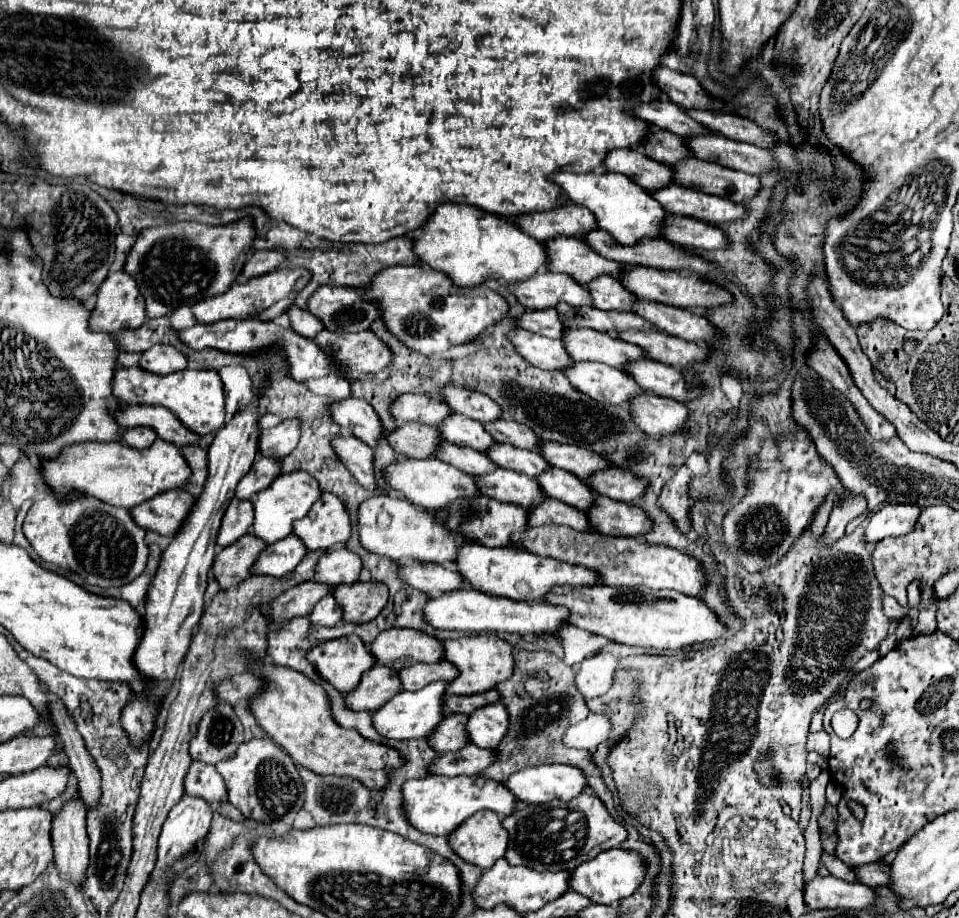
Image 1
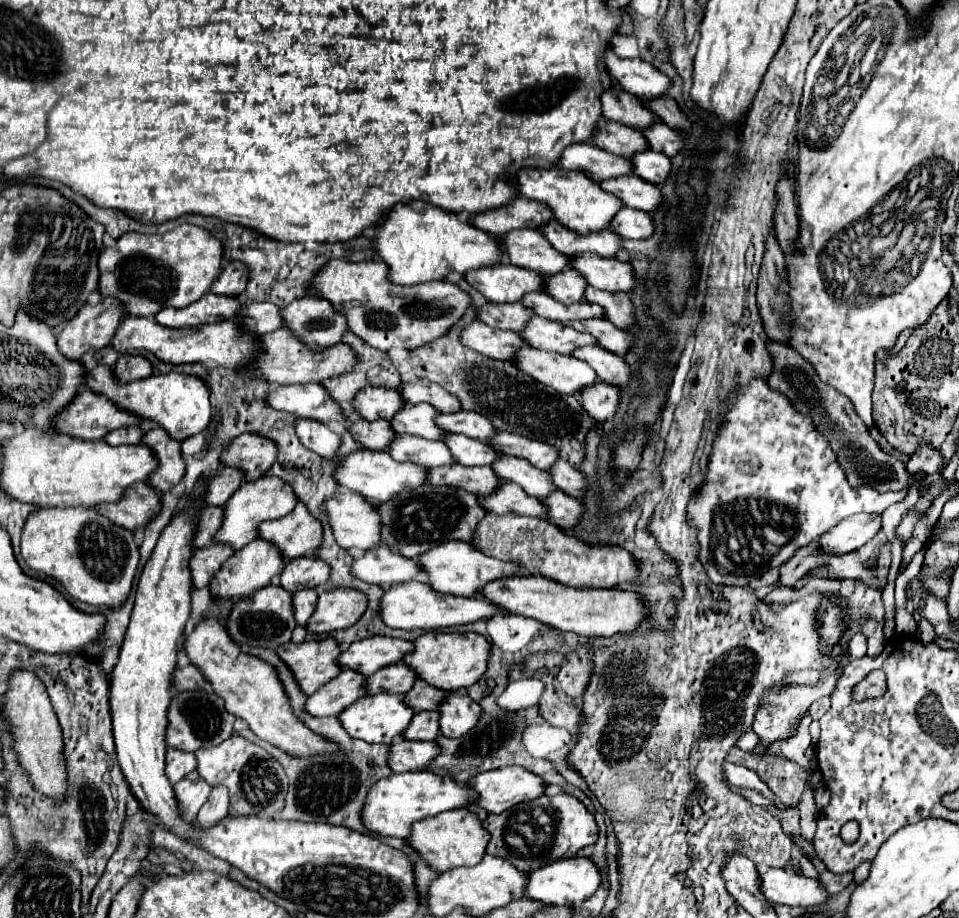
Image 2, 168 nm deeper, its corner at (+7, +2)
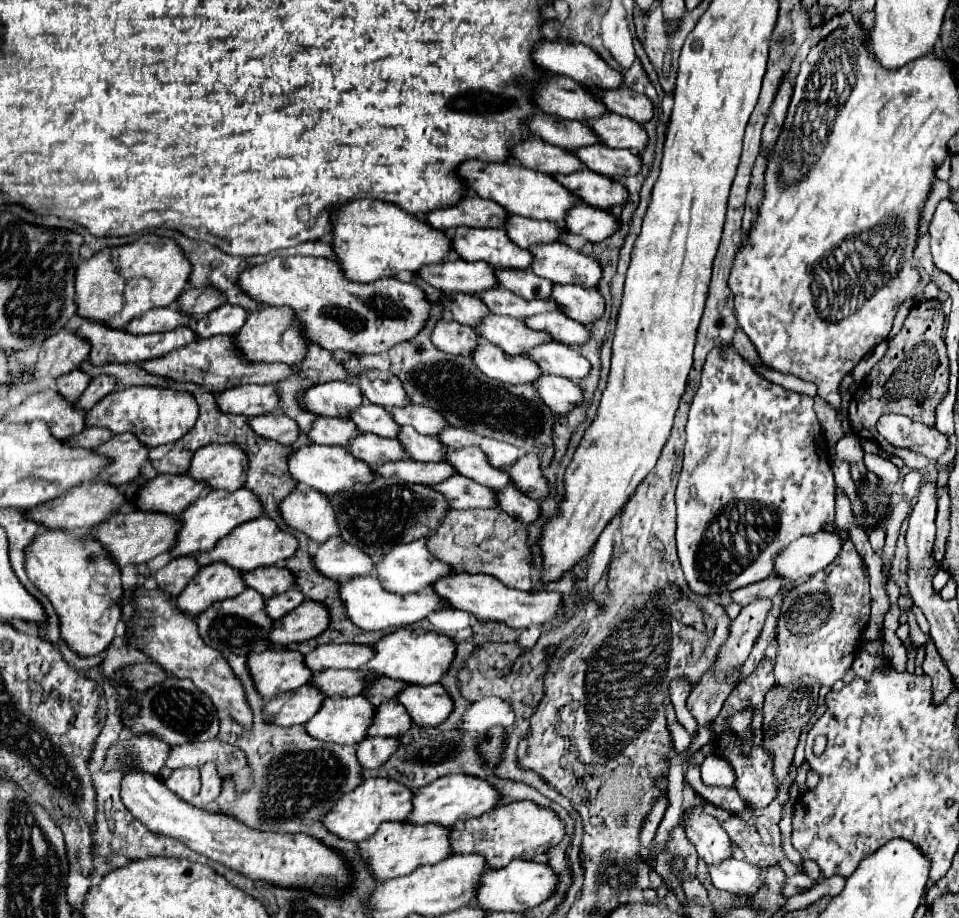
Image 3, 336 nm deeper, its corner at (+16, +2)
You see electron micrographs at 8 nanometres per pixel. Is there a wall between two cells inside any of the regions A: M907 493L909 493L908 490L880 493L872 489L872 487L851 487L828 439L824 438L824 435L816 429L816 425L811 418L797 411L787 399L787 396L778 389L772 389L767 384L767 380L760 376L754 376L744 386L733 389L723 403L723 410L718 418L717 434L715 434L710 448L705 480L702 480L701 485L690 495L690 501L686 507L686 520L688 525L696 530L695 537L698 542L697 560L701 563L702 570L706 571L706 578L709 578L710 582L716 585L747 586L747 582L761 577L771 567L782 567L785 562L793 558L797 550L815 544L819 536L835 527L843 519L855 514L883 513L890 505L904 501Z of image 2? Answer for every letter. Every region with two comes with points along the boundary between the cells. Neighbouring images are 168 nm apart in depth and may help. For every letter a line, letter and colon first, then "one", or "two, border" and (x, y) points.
A: one

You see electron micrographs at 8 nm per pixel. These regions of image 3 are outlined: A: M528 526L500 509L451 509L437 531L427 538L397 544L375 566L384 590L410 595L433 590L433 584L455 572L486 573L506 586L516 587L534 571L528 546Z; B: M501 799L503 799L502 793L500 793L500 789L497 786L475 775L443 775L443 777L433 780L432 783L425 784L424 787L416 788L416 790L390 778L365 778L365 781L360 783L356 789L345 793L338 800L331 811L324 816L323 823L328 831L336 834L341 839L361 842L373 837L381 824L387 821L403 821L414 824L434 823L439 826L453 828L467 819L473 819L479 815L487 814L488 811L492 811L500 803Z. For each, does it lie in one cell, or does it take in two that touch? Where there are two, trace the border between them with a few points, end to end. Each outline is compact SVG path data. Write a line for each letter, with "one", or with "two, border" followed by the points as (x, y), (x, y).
A: two, border (427, 538), (428, 548), (455, 571)
B: two, border (413, 790), (412, 809), (405, 816), (405, 821)

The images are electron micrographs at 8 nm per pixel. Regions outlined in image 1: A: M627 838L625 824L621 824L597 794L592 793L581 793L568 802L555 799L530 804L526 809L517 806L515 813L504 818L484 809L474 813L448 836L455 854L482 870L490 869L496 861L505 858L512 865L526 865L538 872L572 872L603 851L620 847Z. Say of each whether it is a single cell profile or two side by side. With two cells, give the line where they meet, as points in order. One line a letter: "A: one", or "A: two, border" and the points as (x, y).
A: two, border (501, 818), (501, 825), (508, 834), (505, 857)

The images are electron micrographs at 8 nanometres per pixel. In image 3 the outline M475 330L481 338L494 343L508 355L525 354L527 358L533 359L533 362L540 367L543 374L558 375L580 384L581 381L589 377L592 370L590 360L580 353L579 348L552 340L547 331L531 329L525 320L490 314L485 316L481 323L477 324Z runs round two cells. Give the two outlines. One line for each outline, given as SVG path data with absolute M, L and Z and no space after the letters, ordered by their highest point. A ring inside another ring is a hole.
M496 314L485 316L475 330L508 355L524 355L534 347L553 341L547 331L531 329L525 320Z
M555 340L551 341L551 343L544 343L534 347L526 352L525 355L527 358L533 359L533 362L540 367L543 374L558 375L559 377L564 377L578 384L589 377L592 370L590 360L586 359L586 357L580 353L579 348Z

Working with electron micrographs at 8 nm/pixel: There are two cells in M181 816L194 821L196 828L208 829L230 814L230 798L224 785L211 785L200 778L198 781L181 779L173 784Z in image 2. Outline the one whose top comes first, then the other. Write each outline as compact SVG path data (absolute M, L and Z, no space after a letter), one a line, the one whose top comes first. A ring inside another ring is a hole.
M203 778L198 781L181 779L178 783L173 784L173 789L179 803L181 816L184 816L188 821L196 819L212 791L211 785Z
M224 785L213 786L207 802L203 804L194 822L198 829L208 829L230 814L230 798Z

